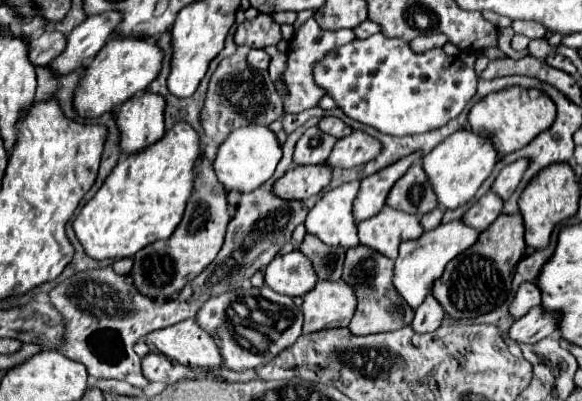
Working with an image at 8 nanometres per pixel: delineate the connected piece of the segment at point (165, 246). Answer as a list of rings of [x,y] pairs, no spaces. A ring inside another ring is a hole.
[[[201,154],[195,164],[193,192],[187,200],[185,216],[179,222],[175,234],[167,240],[153,242],[135,256],[131,278],[137,290],[151,298],[171,298],[177,290],[191,282],[191,278],[199,276],[199,272],[203,272],[215,260],[223,246],[229,220],[231,214],[227,206],[227,192],[223,190],[223,184],[213,172],[213,162],[205,154]]]

